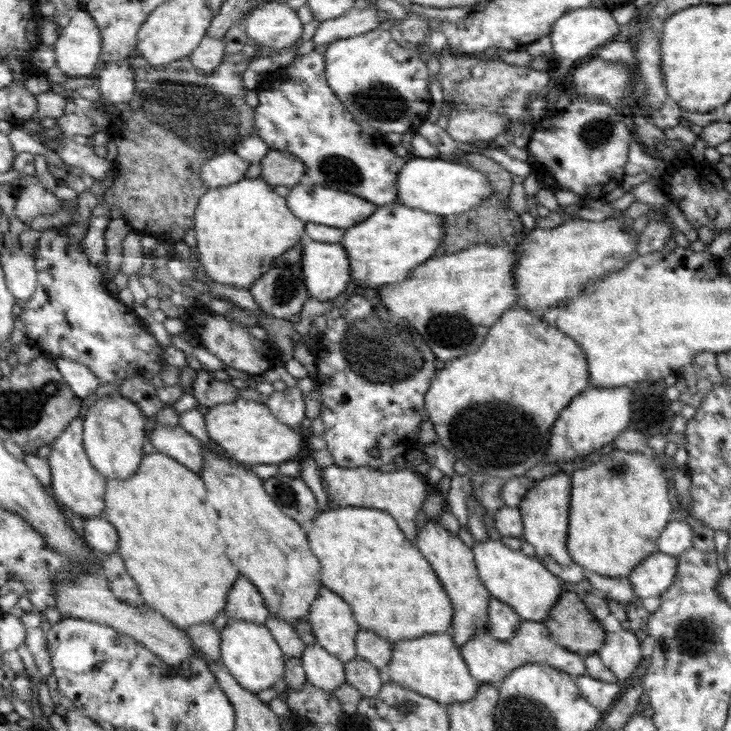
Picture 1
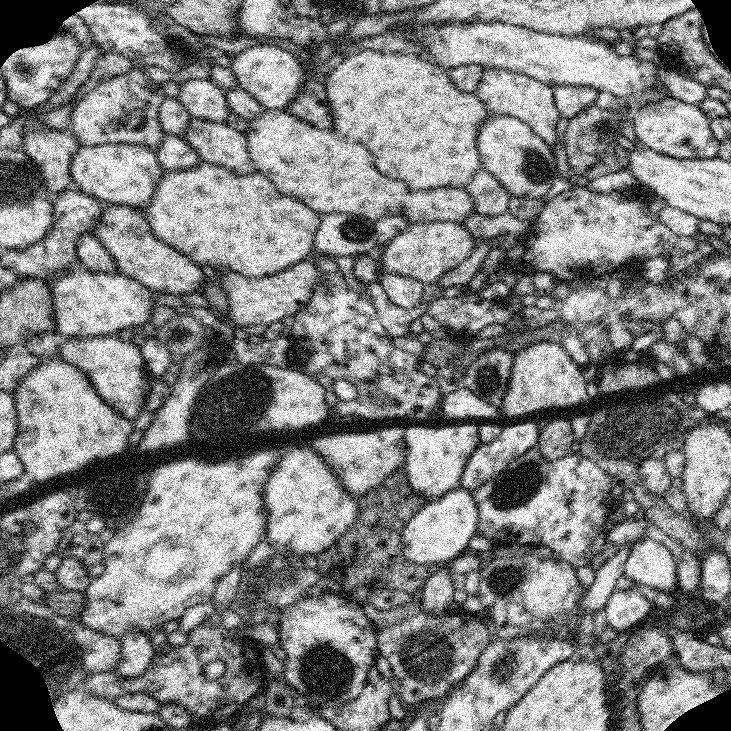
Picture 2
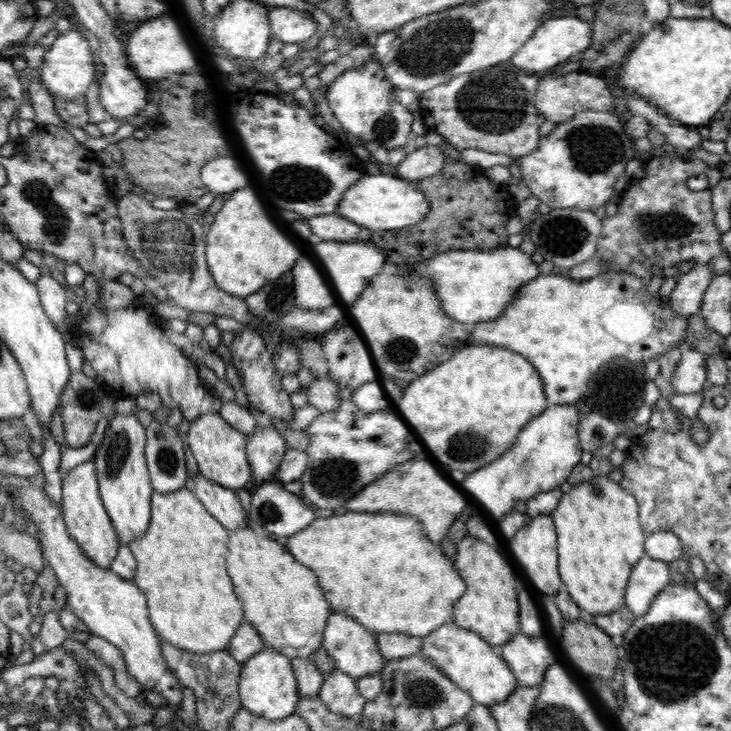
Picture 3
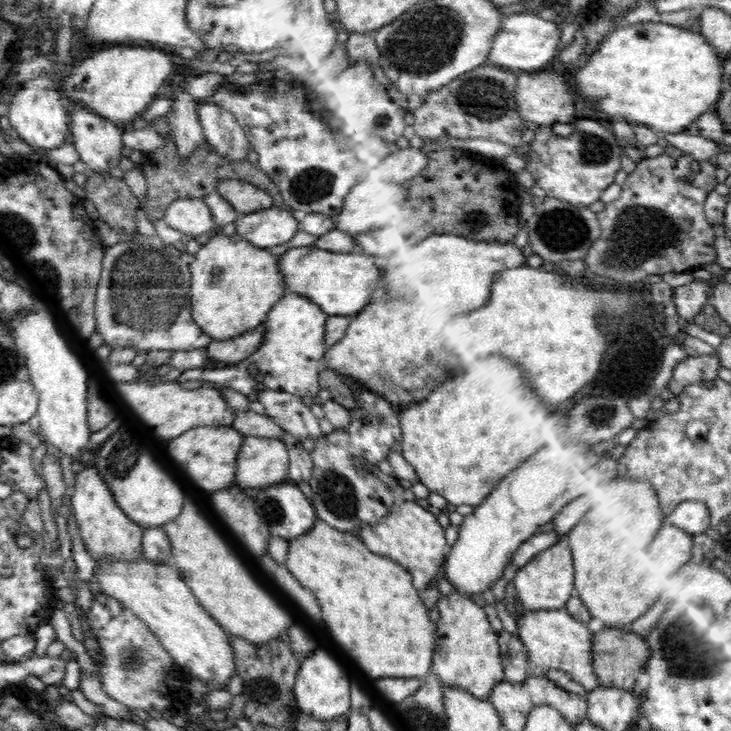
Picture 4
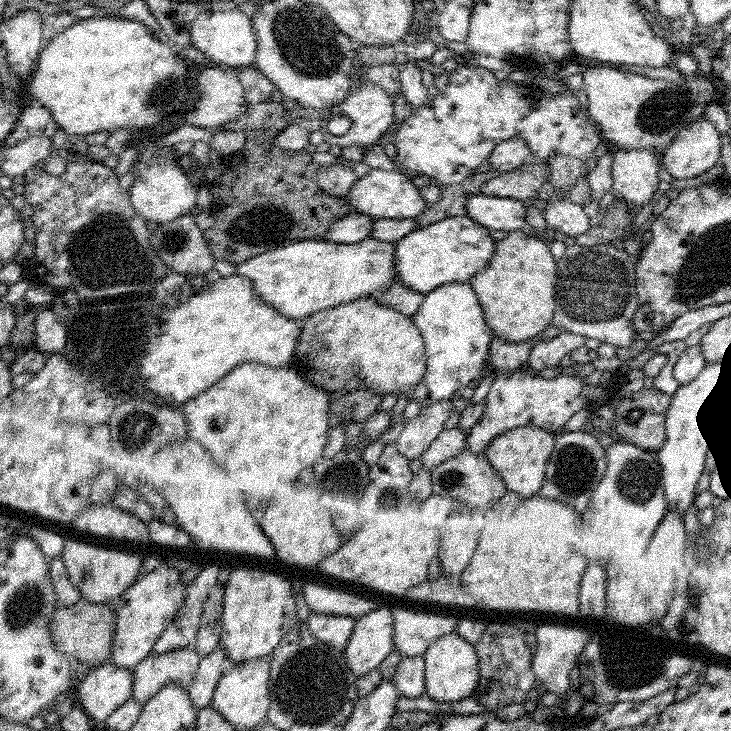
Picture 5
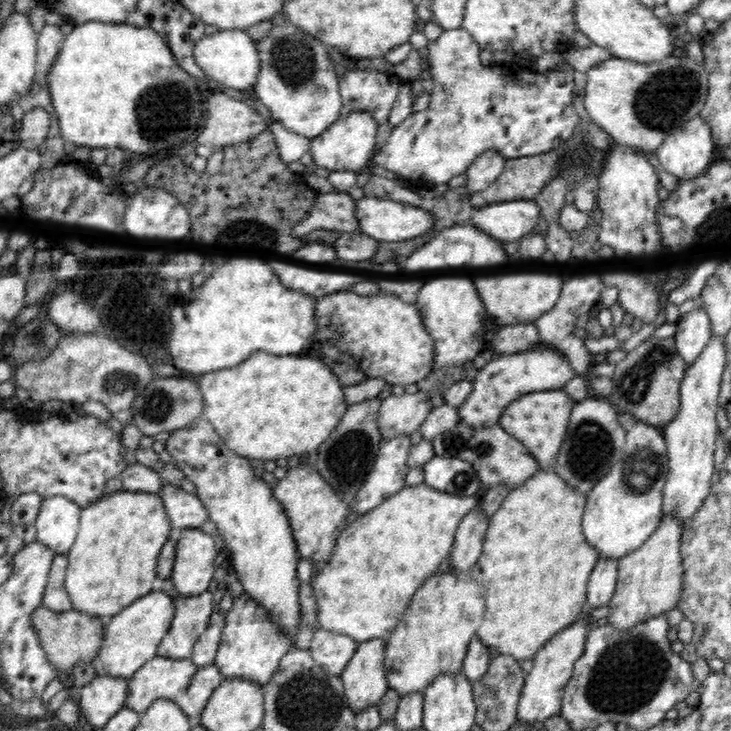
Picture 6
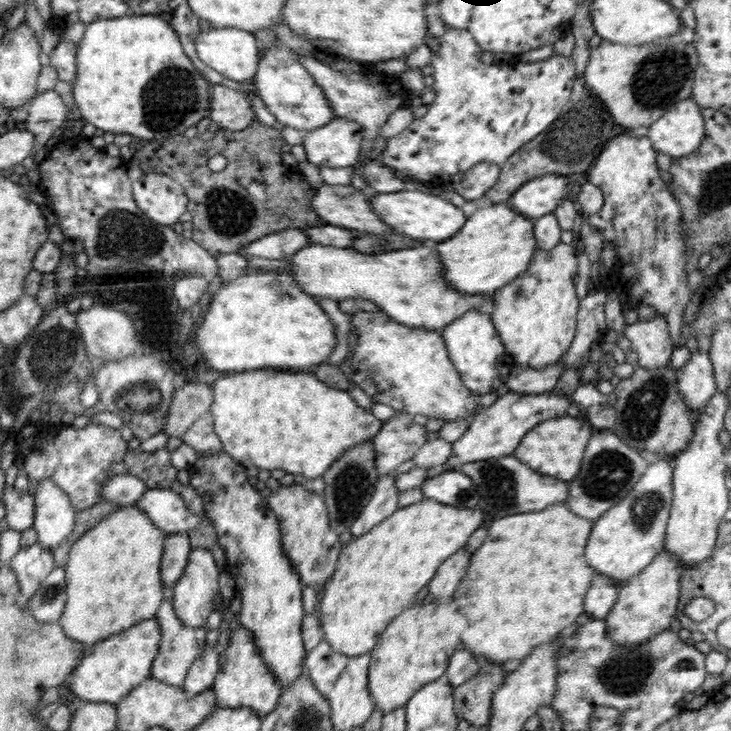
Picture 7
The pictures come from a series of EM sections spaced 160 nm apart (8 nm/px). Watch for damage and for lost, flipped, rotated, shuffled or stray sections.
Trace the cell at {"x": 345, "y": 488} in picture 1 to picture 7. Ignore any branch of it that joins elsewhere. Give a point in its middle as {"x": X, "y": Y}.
{"x": 304, "y": 535}

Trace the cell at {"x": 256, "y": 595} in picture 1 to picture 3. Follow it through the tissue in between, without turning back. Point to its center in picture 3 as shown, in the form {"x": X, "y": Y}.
{"x": 248, "y": 643}

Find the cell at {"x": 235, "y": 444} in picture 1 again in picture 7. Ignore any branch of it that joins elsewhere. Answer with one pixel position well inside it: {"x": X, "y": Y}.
{"x": 550, "y": 449}

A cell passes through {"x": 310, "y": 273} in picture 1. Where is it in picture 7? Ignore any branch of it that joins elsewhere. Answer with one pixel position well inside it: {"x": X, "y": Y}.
{"x": 483, "y": 365}

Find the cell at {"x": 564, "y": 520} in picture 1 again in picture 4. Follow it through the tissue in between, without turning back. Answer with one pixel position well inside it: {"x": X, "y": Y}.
{"x": 546, "y": 583}

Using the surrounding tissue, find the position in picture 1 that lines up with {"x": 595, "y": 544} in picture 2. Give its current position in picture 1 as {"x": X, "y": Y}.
{"x": 300, "y": 65}

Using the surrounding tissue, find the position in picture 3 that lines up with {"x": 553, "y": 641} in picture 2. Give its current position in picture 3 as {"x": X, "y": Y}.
{"x": 382, "y": 42}

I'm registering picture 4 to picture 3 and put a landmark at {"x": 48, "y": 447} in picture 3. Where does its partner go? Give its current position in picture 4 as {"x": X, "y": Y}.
{"x": 58, "y": 440}

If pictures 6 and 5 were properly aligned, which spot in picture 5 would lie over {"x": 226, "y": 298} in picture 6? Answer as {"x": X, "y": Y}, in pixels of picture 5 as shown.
{"x": 229, "y": 322}

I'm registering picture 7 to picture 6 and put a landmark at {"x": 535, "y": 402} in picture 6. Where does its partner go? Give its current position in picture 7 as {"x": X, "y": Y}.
{"x": 546, "y": 431}

